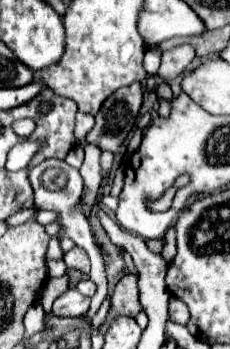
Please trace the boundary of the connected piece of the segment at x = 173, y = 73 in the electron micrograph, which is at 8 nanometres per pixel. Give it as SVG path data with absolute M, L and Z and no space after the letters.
M182 44L182 46L176 46L172 50L162 52L162 66L158 70L160 78L164 78L164 80L176 78L178 74L182 74L192 64L194 58L196 58L196 52L188 44Z

